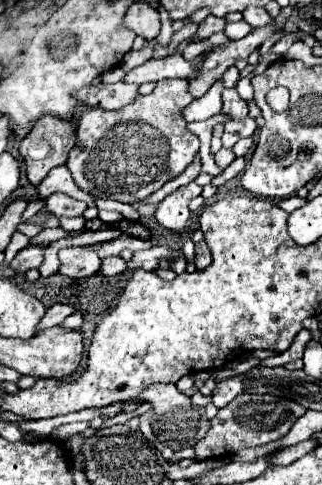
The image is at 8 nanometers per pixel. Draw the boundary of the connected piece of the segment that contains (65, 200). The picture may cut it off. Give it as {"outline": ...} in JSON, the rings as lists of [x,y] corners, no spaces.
{"outline":[[[53,193],[45,201],[45,209],[47,209],[47,213],[51,213],[55,217],[75,217],[75,215],[83,215],[87,205],[83,201],[71,199],[71,197],[63,195],[63,193]]]}

